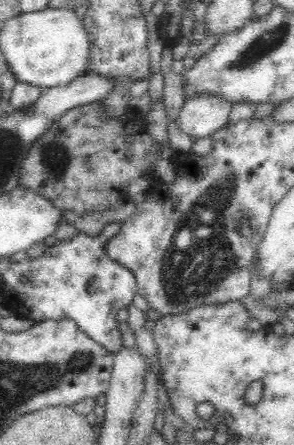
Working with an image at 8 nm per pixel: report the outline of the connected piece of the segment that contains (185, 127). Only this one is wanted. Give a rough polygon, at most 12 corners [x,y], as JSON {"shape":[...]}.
{"shape":[[197,96],[179,113],[189,142],[229,122],[232,104]]}

